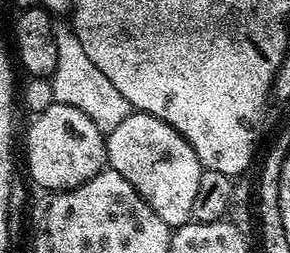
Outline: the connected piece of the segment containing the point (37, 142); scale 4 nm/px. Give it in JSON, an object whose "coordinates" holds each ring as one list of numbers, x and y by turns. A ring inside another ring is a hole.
{"coordinates":[[62,102,51,105,36,115,25,138,25,150,29,153,29,174,37,182,45,182,49,192,73,190,91,180,94,174,106,169,107,138,79,108,71,108]]}

